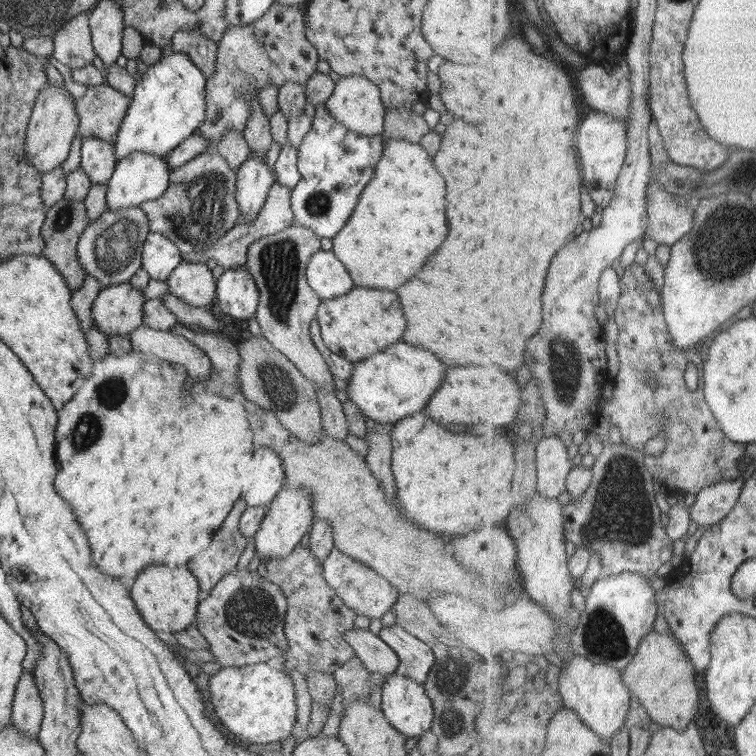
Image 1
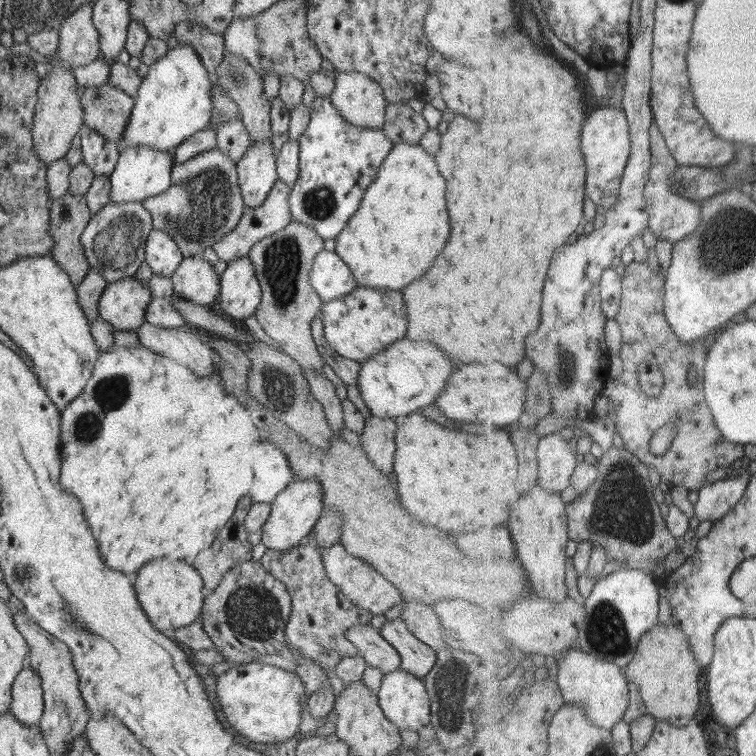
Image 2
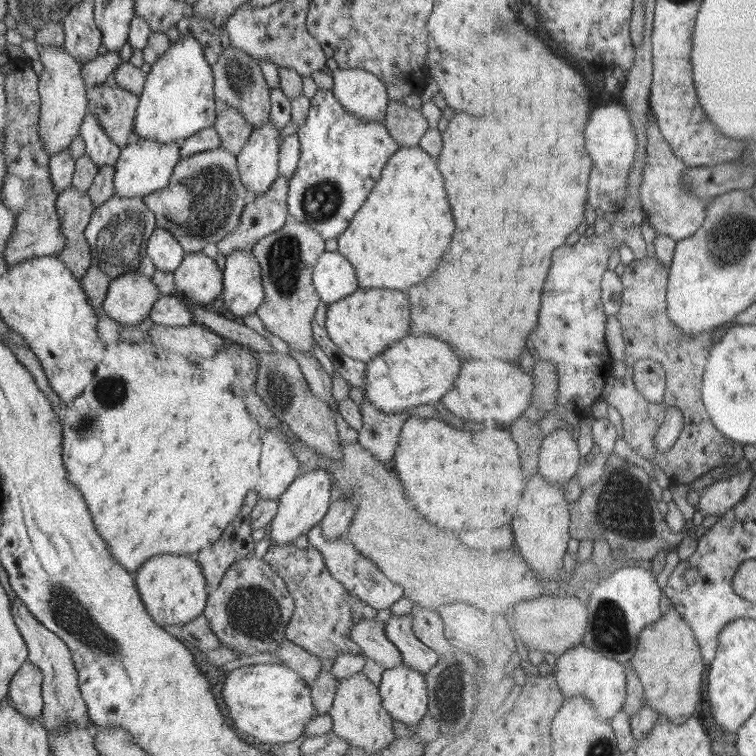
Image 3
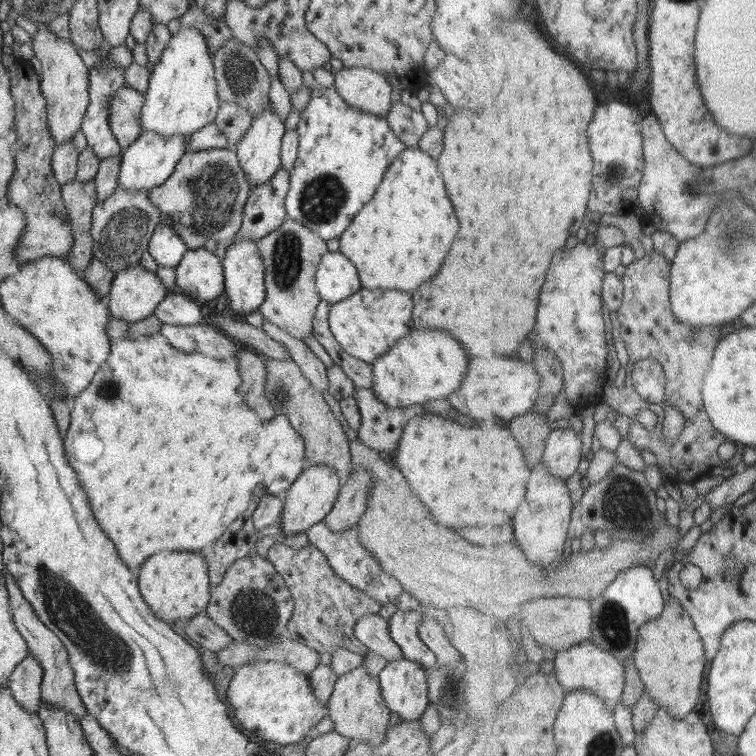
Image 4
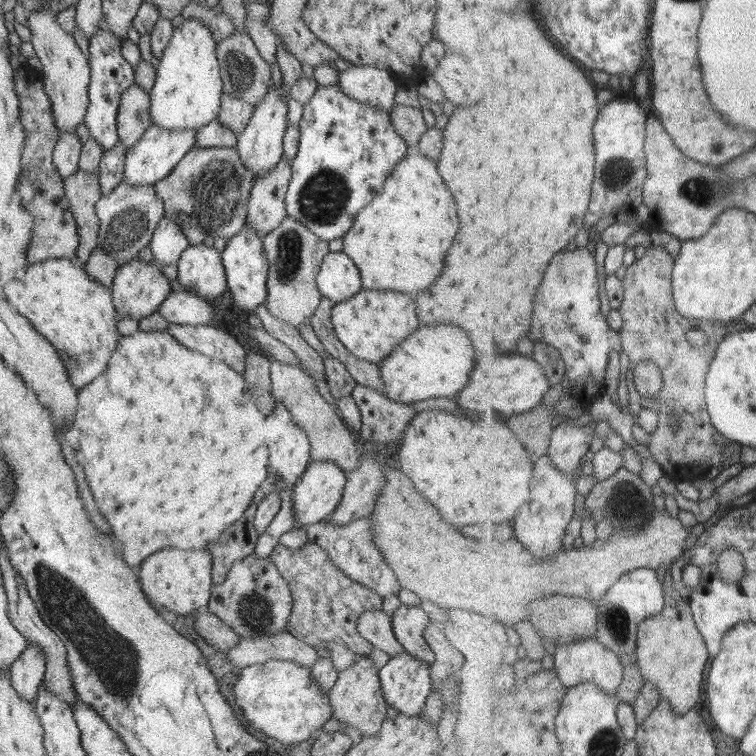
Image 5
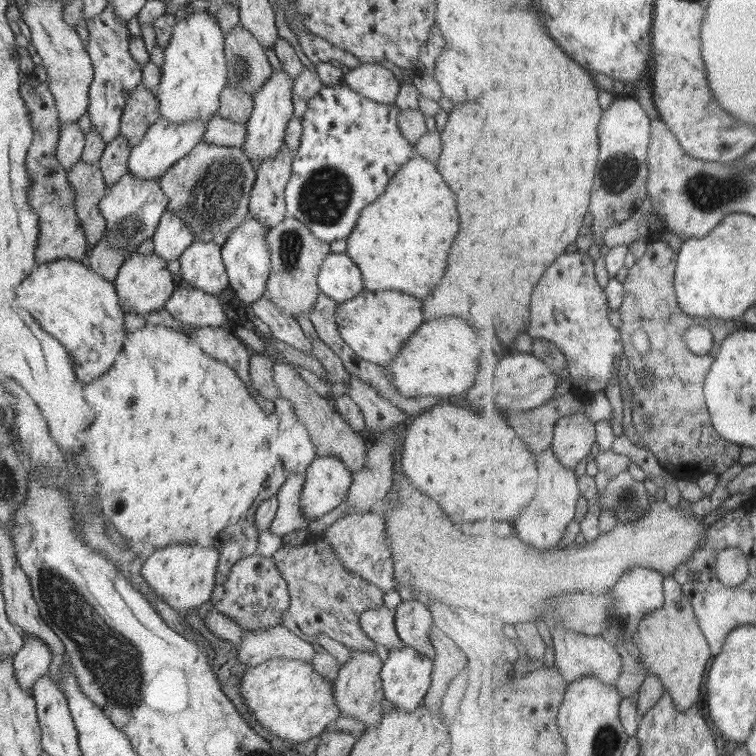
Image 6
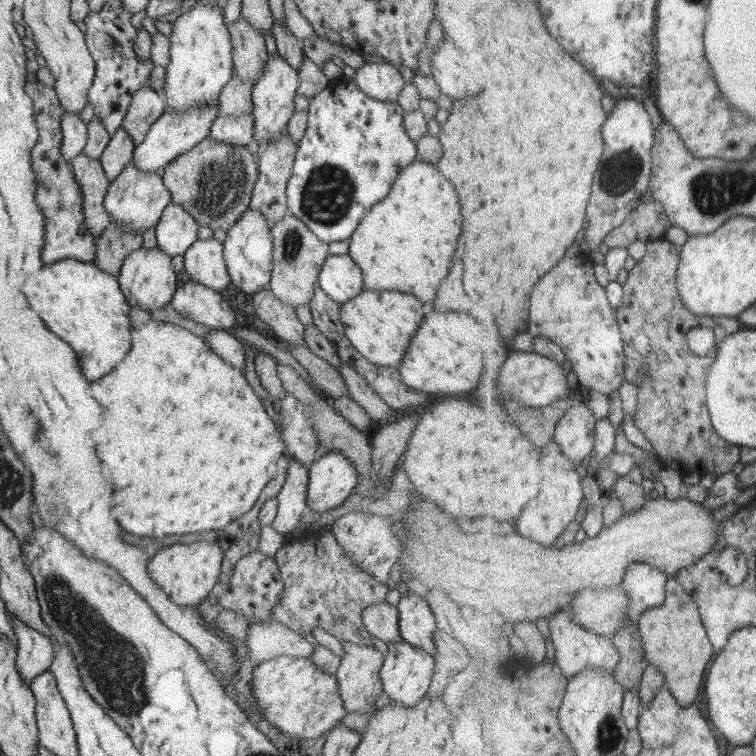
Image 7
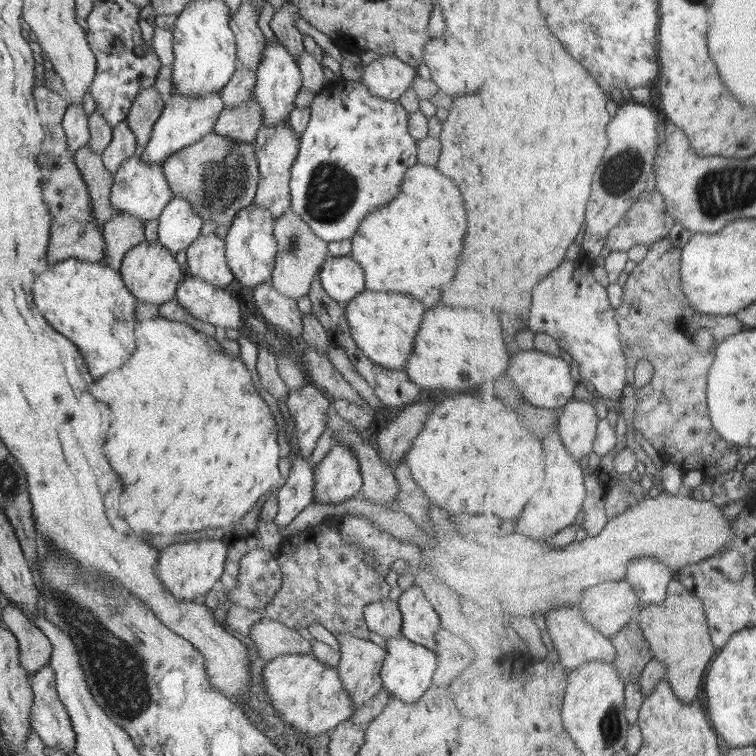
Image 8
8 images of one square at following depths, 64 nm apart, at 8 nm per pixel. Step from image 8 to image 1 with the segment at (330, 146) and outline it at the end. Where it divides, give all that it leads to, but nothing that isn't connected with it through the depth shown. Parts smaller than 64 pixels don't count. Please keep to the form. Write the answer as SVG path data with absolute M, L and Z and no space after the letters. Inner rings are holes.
M325 104L315 107L312 128L297 149L301 178L291 191L291 209L295 222L311 228L320 239L334 239L352 216L361 192L374 177L374 169L383 155L385 137L382 134L360 136L336 122Z

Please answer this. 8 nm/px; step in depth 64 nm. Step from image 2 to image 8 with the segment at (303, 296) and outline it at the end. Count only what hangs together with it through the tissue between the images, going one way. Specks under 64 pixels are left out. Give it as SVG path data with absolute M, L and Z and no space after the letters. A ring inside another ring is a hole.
M292 210L286 211L275 219L273 236L277 242L278 253L274 270L271 272L271 283L279 293L296 300L308 295L312 281L329 256L327 243L318 238L310 225Z

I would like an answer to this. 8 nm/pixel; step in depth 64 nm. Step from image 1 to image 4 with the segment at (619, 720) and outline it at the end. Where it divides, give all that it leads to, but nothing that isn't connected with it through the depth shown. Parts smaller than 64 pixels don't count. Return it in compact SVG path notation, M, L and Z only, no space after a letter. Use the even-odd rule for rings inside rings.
M588 640L586 643L574 645L569 650L558 652L555 664L559 679L570 692L582 689L596 691L614 710L622 702L629 669L618 656L600 648L594 641Z

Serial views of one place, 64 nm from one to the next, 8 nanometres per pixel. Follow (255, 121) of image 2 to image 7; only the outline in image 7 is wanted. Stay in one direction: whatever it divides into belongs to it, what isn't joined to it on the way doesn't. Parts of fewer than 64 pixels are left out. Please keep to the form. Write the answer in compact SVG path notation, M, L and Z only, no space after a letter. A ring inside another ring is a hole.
M242 15L227 28L233 44L233 76L238 75L254 86L269 59L264 37Z

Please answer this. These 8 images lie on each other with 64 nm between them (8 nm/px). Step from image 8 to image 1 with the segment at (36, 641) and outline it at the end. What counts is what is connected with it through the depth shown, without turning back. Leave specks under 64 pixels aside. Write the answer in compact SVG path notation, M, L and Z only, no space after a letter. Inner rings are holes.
M23 671L15 688L12 724L25 735L38 735L43 720L43 702L35 676Z

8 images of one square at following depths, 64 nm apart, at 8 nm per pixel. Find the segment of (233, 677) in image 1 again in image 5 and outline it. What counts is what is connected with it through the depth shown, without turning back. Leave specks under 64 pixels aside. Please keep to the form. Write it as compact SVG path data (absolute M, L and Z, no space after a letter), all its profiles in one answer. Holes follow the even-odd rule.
M270 658L265 663L241 669L231 694L252 727L286 744L304 742L316 732L318 736L333 716L329 696L312 676L311 668L290 659Z

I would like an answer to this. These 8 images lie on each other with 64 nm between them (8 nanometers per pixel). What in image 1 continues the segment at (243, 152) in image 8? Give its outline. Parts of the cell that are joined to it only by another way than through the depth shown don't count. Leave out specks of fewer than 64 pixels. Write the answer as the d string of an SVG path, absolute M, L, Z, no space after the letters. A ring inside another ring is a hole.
M204 151L195 156L171 172L168 180L169 187L162 196L154 200L147 200L140 205L148 217L149 230L160 232L170 238L182 254L190 254L191 252L198 254L206 251L210 245L225 236L238 223L239 216L241 216L236 200L236 178L237 172L230 170L226 159L218 151Z

